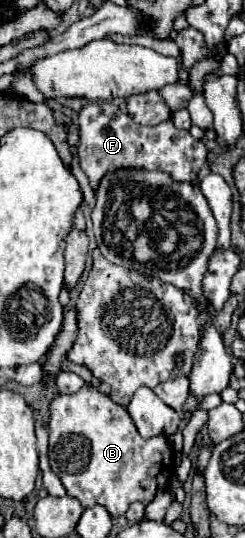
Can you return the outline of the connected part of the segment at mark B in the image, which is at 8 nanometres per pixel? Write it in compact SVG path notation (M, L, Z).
M85 385L73 395L57 395L49 405L49 465L51 471L61 479L69 497L81 501L81 505L93 507L103 505L113 517L125 515L129 503L141 501L149 503L159 489L167 489L173 473L173 449L165 435L143 439L131 421L127 409L117 405L109 395L103 395L93 385Z

